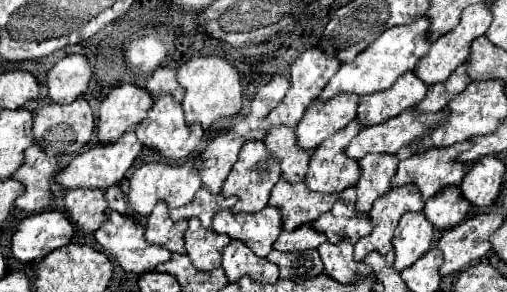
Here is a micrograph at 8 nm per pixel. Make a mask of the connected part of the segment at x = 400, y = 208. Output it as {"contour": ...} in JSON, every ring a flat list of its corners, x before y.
{"contour":[[402,186,402,190,390,190,386,196,378,198,374,202,374,208,370,210,370,222,372,232,366,238,360,238,354,246,354,260,362,262,366,254,380,252,386,254,392,246,392,234,398,226,398,220,404,212,420,212,424,208,424,202,412,186]]}

